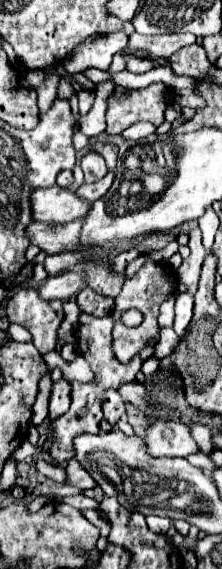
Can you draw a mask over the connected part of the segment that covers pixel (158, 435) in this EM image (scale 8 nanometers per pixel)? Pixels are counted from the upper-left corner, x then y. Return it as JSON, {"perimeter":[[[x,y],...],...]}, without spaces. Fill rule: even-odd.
{"perimeter":[[[151,422],[145,442],[149,444],[149,452],[153,452],[153,456],[189,456],[199,452],[189,426],[183,422]]]}

